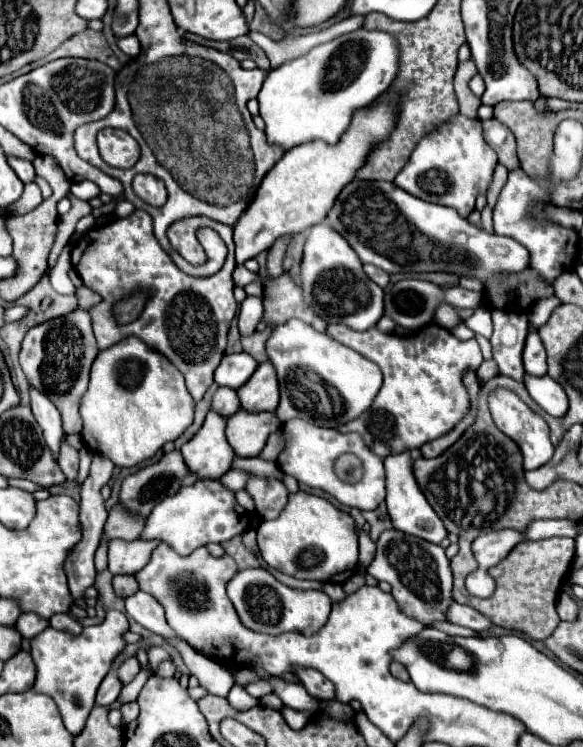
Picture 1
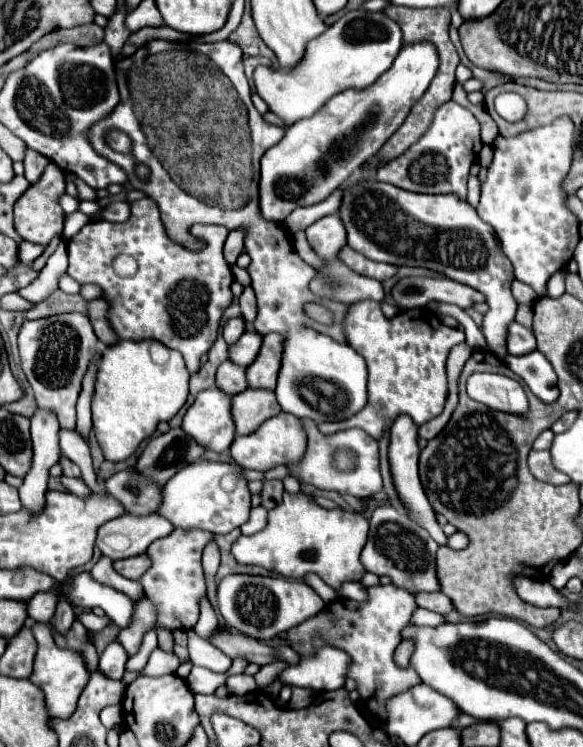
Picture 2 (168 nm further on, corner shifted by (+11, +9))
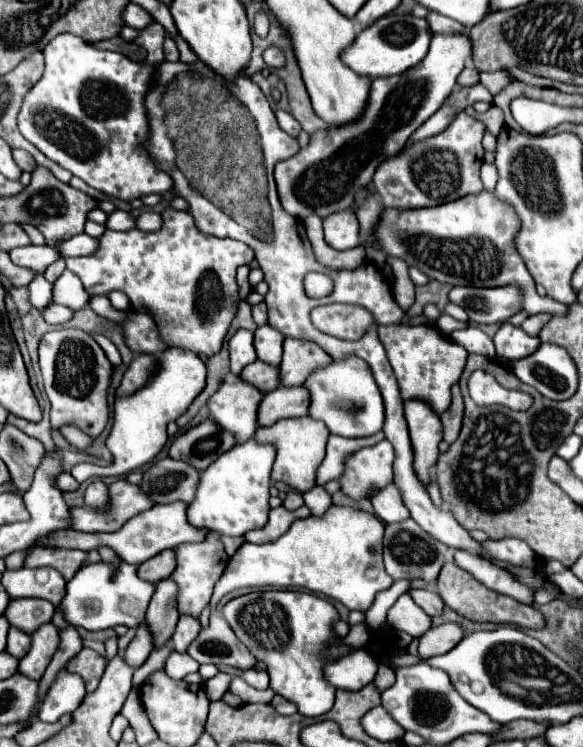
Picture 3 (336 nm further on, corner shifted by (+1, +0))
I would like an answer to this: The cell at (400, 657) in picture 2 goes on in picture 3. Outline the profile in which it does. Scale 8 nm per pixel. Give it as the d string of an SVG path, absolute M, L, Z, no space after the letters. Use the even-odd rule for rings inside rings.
M444 623L440 627L432 627L420 637L418 643L418 655L420 659L430 659L434 655L442 655L450 651L460 639L464 637L464 631L460 625L454 623Z

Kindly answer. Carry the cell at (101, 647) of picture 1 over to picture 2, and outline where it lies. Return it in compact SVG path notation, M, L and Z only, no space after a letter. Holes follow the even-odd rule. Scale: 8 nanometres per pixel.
M36 624L32 630L34 630L36 642L38 642L38 652L36 652L36 660L34 660L34 672L30 674L30 682L36 684L44 692L46 712L50 718L68 718L76 708L76 700L78 700L84 684L88 682L90 672L86 670L84 658L78 652L62 650L54 644L52 632L46 624Z

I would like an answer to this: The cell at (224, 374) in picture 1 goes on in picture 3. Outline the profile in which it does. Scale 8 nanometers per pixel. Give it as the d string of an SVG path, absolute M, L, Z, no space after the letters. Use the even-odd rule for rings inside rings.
M262 325L254 333L256 359L266 361L266 365L280 365L282 361L282 341L284 337L270 325Z

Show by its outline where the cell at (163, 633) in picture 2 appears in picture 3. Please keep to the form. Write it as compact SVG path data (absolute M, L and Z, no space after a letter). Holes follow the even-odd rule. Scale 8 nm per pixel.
M182 615L180 621L178 621L178 627L176 627L176 633L172 637L172 645L174 645L174 651L178 653L186 653L190 641L194 641L194 637L198 637L200 633L200 623L198 619L192 619L188 615Z

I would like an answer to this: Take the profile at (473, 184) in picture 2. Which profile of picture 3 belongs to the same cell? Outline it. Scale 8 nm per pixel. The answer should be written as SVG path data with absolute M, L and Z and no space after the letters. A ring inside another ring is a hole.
M484 163L484 165L482 165L482 183L484 183L484 189L486 189L486 191L494 191L496 179L498 179L496 167L490 165L490 163Z

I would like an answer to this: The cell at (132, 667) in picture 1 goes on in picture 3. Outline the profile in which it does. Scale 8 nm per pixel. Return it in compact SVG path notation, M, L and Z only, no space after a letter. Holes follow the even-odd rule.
M164 579L162 583L156 585L156 591L150 599L146 611L146 625L150 629L150 635L154 637L154 649L162 647L174 635L180 617L176 611L176 593L178 593L176 583Z

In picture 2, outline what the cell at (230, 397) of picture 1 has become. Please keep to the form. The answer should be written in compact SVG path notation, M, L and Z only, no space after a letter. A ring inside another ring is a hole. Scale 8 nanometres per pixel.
M232 360L222 362L218 368L218 374L216 374L216 386L224 388L224 392L228 392L230 396L244 392L248 388L246 366L238 366Z

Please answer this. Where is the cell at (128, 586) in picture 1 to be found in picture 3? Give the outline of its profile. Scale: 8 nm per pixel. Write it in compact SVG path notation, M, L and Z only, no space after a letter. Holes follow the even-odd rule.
M162 551L158 553L158 557L152 557L150 561L144 561L142 565L138 565L138 577L150 583L158 583L166 577L170 577L170 573L176 567L176 559L174 559L174 551Z

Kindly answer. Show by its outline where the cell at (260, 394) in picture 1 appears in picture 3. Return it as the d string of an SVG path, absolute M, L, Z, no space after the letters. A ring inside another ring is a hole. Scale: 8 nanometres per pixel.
M286 339L284 341L284 355L280 363L280 385L284 387L298 387L306 381L312 369L328 365L332 357L322 353L322 349L312 341L300 339Z

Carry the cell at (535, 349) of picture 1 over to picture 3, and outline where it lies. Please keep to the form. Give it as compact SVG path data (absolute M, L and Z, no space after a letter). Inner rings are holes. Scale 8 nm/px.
M502 323L502 327L494 335L494 345L496 345L496 357L510 363L534 353L534 349L538 349L540 345L540 339L524 333L520 327Z

